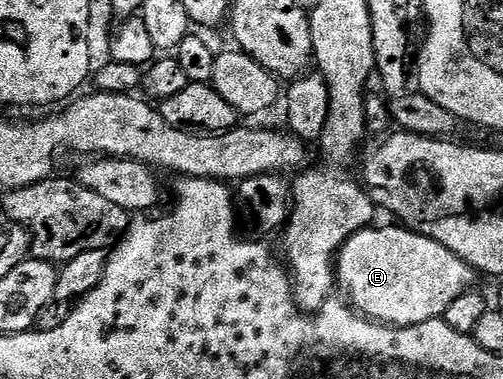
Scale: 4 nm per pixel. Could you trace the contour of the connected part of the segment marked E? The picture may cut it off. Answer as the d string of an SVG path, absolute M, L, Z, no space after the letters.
M399 225L379 226L359 230L357 234L350 236L334 263L339 289L348 293L347 301L362 312L365 318L382 322L385 326L413 326L443 319L446 308L450 308L450 304L454 304L454 300L458 300L458 296L462 296L475 283L472 281L478 278L477 271L458 256L454 256L450 248L438 244L424 234L415 234Z

